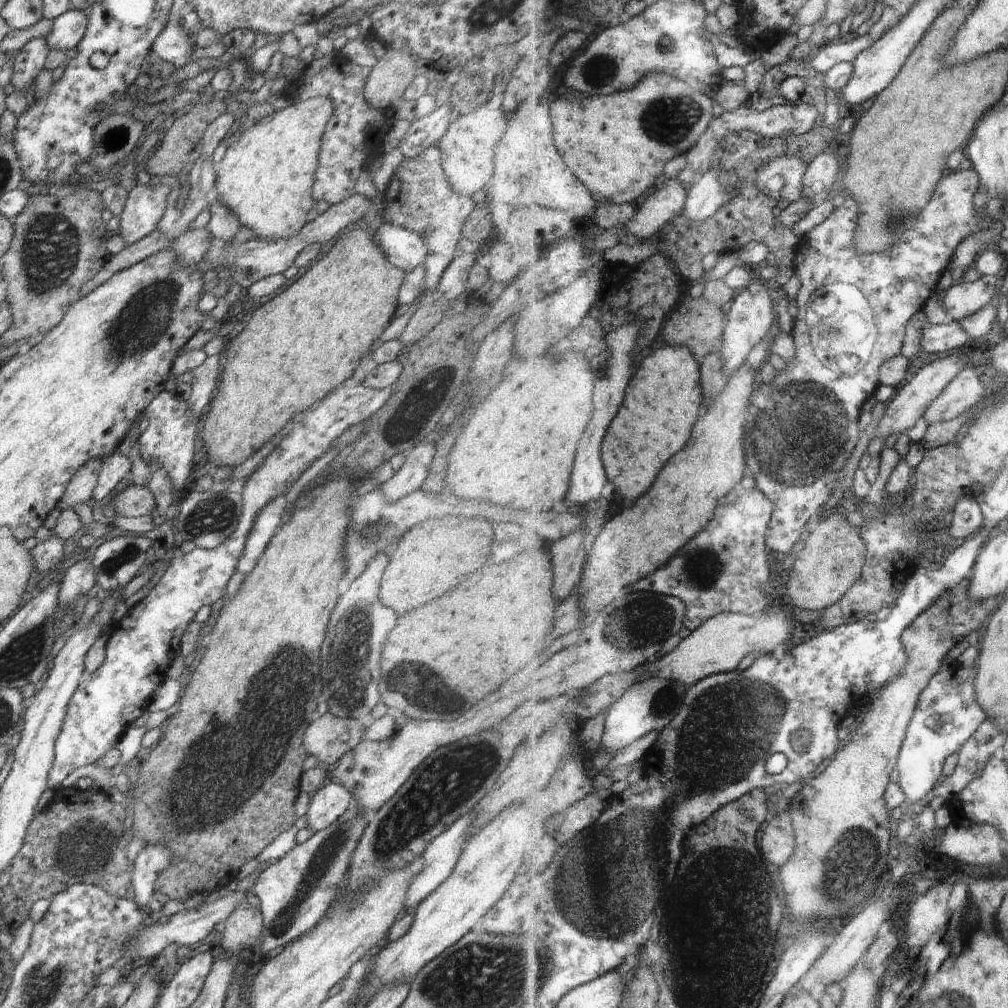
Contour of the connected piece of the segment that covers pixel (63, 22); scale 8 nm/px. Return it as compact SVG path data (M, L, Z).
M71 8L56 20L52 20L52 30L45 40L51 50L76 48L86 32L86 26L87 16L82 11Z

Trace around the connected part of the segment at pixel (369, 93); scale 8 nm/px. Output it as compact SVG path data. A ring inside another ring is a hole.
M410 48L388 49L371 68L364 89L364 98L370 108L387 111L399 105L404 91L417 75L412 56Z

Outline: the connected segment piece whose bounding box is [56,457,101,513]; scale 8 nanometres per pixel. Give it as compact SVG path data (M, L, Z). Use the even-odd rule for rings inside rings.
M91 457L80 466L66 485L66 490L57 504L56 512L74 508L76 504L86 503L90 498L92 499L100 469L101 459L95 457Z

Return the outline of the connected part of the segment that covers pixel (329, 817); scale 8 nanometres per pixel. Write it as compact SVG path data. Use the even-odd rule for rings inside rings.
M330 783L319 788L309 802L306 815L308 828L312 832L326 830L326 827L336 822L353 803L354 798L347 787Z

